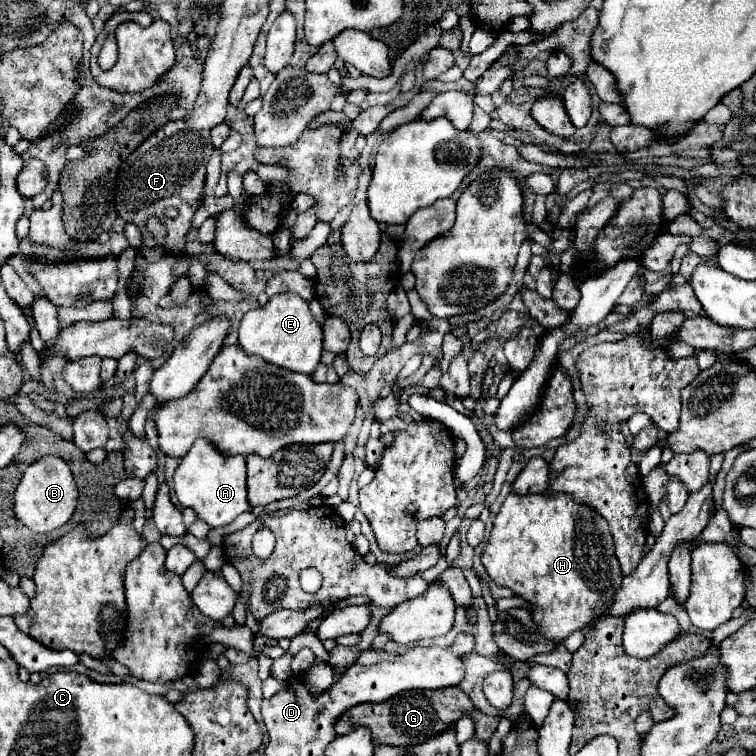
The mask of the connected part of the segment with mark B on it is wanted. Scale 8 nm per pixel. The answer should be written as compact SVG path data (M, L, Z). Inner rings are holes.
M46 455L34 461L22 475L22 481L16 487L14 495L14 513L34 533L50 533L60 529L72 517L76 503L78 503L78 487L70 467L60 457Z

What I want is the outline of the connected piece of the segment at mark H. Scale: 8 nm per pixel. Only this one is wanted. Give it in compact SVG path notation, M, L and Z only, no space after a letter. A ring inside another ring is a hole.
M510 493L494 519L482 563L492 581L510 587L518 597L534 605L532 615L536 623L544 627L546 637L554 643L602 615L622 583L606 519L594 507L578 505L574 497L564 493Z

